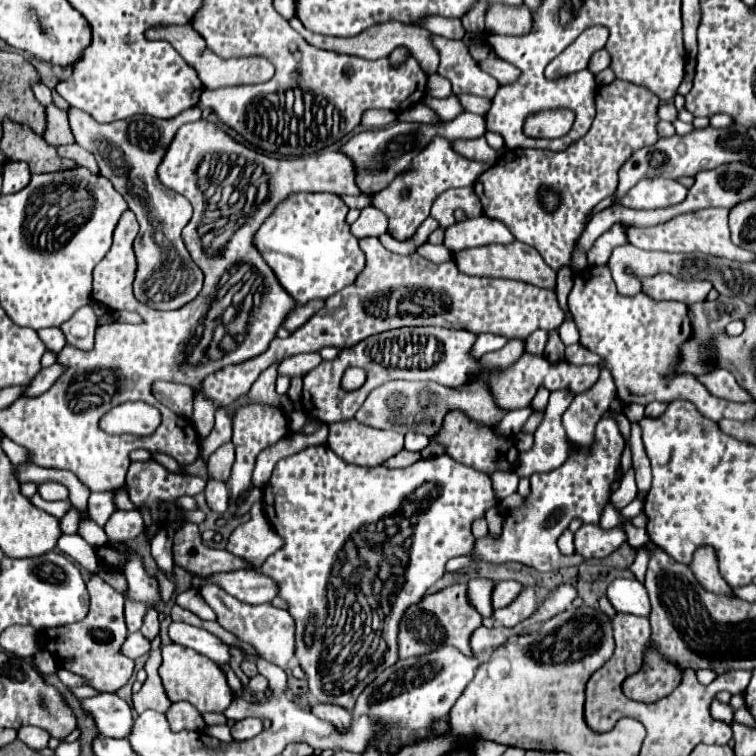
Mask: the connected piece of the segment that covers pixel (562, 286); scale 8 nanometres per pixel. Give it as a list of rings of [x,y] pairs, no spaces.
[[[562,267],[557,273],[556,293],[559,306],[565,313],[565,319],[571,319],[572,315],[568,309],[567,298],[573,287],[574,273],[569,267]]]

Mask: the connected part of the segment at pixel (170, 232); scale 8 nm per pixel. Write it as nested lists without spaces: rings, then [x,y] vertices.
[[[69,107],[69,125],[75,141],[95,155],[99,163],[99,173],[105,175],[125,197],[129,209],[135,213],[141,225],[137,243],[133,245],[137,259],[133,293],[135,299],[139,299],[139,303],[151,309],[179,309],[185,303],[193,301],[203,287],[203,273],[187,253],[181,239],[181,231],[189,223],[193,213],[191,203],[177,191],[163,187],[163,183],[157,177],[157,163],[163,159],[163,153],[167,151],[177,129],[189,121],[197,121],[199,117],[199,109],[187,109],[173,119],[135,115],[123,121],[97,123],[85,111]]]

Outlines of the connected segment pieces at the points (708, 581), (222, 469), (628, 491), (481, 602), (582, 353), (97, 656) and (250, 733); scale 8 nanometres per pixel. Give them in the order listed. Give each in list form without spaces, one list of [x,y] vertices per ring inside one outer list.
[[[699,547],[699,551],[695,551],[695,557],[693,557],[693,561],[691,561],[689,567],[693,569],[697,581],[707,591],[713,591],[713,593],[731,593],[729,585],[719,575],[715,551],[711,547]]]
[[[233,443],[221,445],[221,447],[209,457],[209,463],[207,463],[209,479],[215,479],[215,481],[223,481],[223,483],[225,483],[225,481],[229,479],[229,475],[231,475],[233,461],[235,461],[235,447],[233,447]]]
[[[631,467],[631,469],[623,475],[619,489],[611,495],[611,501],[613,501],[613,505],[615,505],[617,509],[623,509],[623,507],[627,507],[627,505],[629,505],[635,497],[637,497],[637,487],[635,487],[635,471],[633,471],[633,467]]]
[[[473,579],[469,581],[469,599],[475,605],[475,609],[483,615],[489,617],[493,615],[493,607],[491,607],[491,591],[493,591],[493,581],[487,579]]]
[[[579,343],[566,347],[565,360],[574,365],[603,365],[599,355],[593,355],[593,352],[581,347]]]
[[[93,575],[89,579],[87,591],[91,599],[87,617],[67,627],[39,631],[39,649],[49,651],[63,669],[83,677],[87,687],[99,693],[117,693],[117,689],[121,689],[133,673],[133,661],[119,655],[119,647],[127,639],[127,627],[123,619],[123,597],[99,575]]]
[[[247,717],[247,719],[241,719],[241,721],[231,723],[231,737],[233,737],[235,741],[251,739],[251,737],[259,735],[261,731],[263,731],[263,721],[261,721],[261,719]]]

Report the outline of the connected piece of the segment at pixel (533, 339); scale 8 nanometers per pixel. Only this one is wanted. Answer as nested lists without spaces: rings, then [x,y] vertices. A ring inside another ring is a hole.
[[[535,331],[533,335],[527,337],[527,349],[525,351],[543,355],[543,349],[547,345],[547,339],[549,339],[549,331]]]

